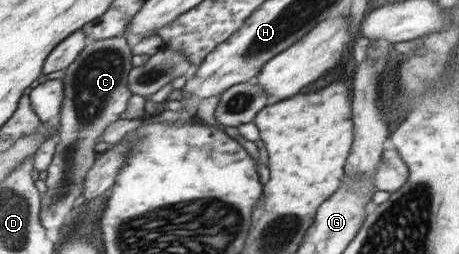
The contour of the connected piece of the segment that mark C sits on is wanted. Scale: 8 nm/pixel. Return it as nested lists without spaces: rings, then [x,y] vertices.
[[[124,36],[88,40],[84,50],[65,68],[64,100],[58,122],[59,142],[53,160],[46,170],[47,191],[41,194],[40,222],[46,230],[61,230],[70,211],[83,194],[86,173],[97,160],[98,138],[112,122],[120,120],[133,94],[128,88],[133,54]]]

